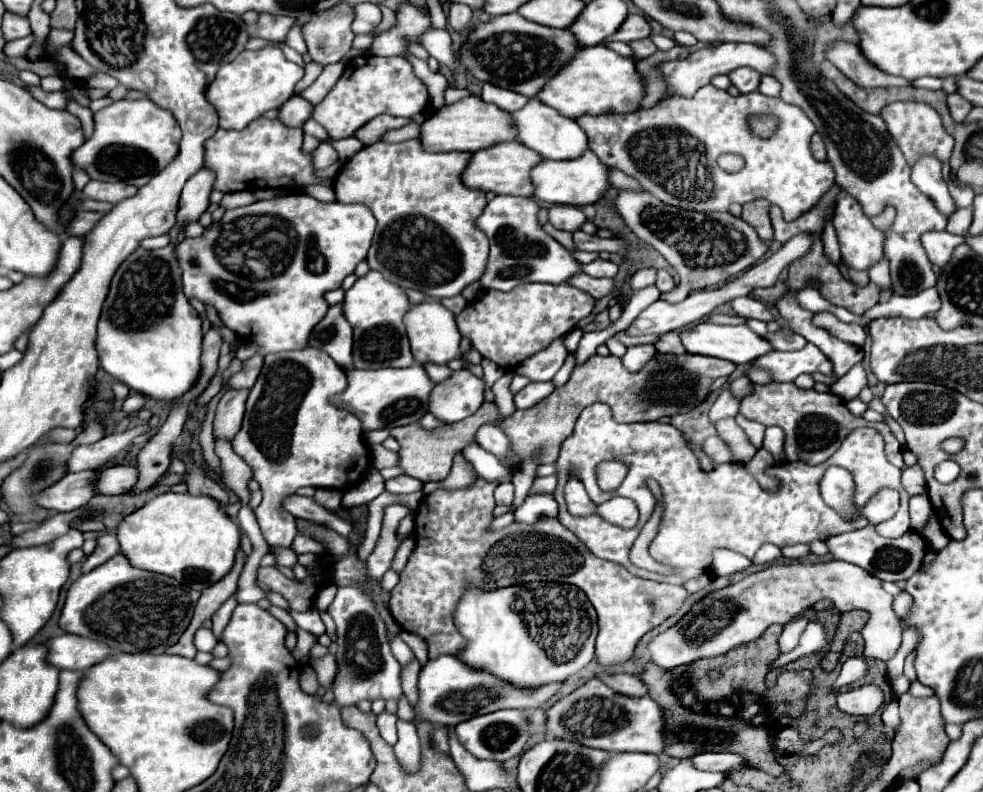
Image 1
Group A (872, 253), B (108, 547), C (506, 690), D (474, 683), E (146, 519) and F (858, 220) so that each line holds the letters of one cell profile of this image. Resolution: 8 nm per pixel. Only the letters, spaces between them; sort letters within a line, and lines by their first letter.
A F
B
C D
E

